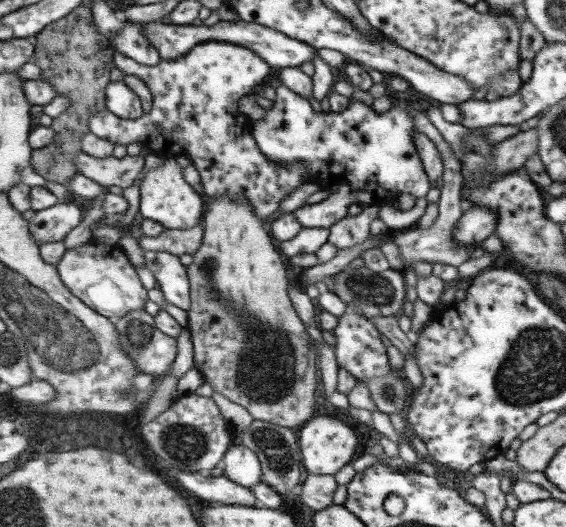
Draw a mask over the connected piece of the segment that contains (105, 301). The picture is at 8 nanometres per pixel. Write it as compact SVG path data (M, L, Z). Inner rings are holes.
M92 238L79 248L67 249L65 257L61 258L61 263L56 267L71 293L109 319L143 310L149 300L148 289L143 286L136 267L129 261L119 243L107 244Z

